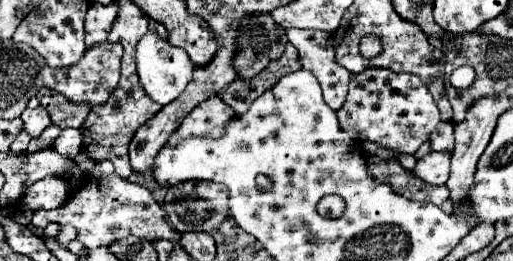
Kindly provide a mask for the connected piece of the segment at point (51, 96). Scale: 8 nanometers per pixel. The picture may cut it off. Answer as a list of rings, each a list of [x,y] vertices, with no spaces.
[[[42,87],[36,97],[40,99],[40,105],[48,111],[50,119],[52,119],[52,125],[58,125],[60,129],[66,129],[66,127],[80,127],[90,111],[90,105],[84,105],[84,103],[70,103],[68,99],[64,99],[60,93],[48,89],[48,87]]]

